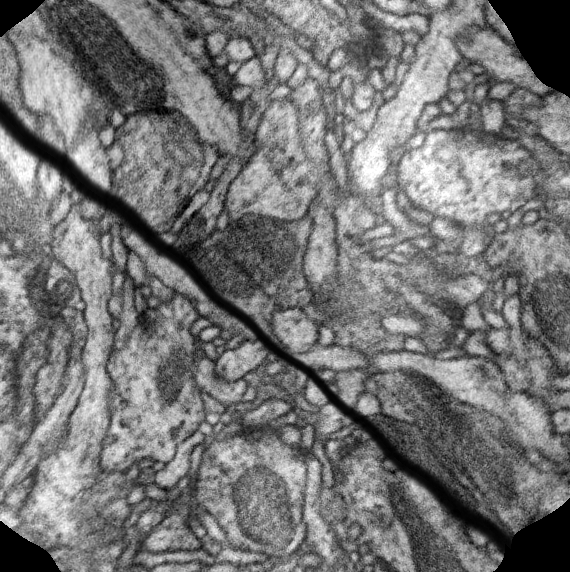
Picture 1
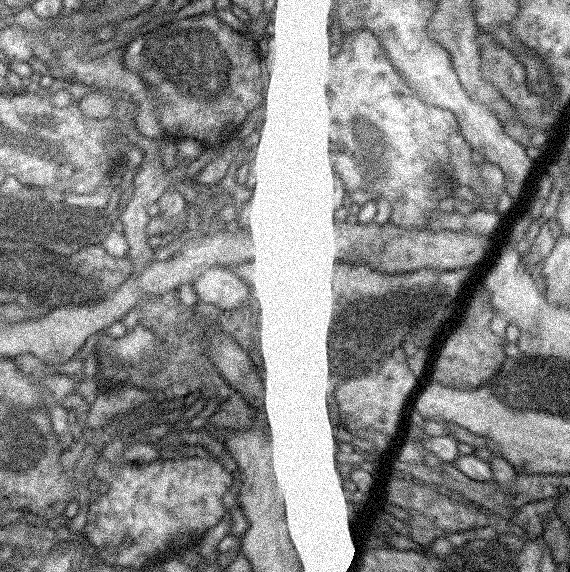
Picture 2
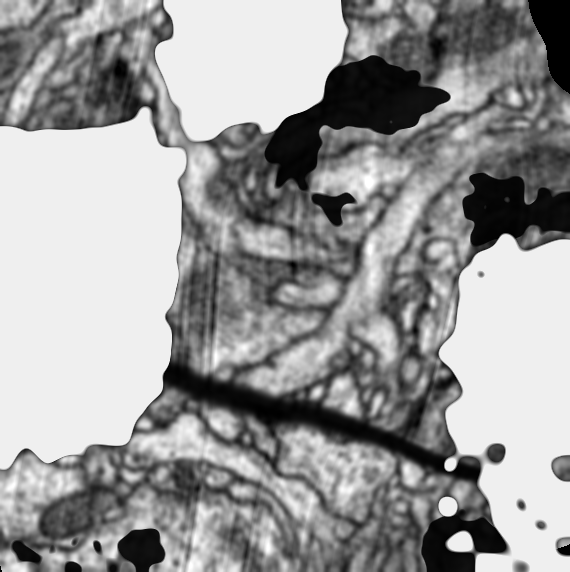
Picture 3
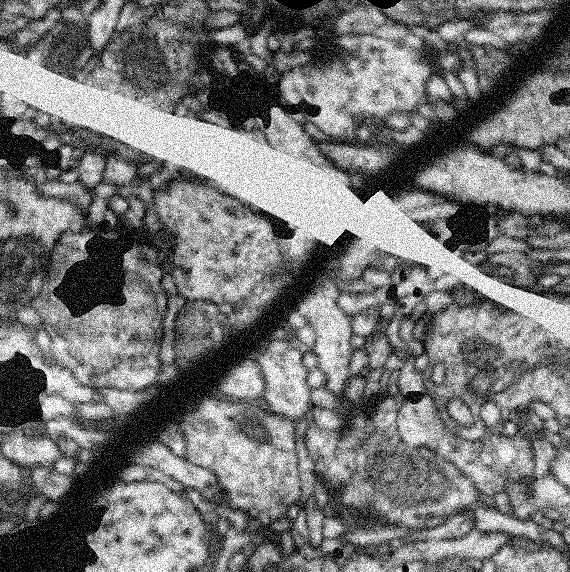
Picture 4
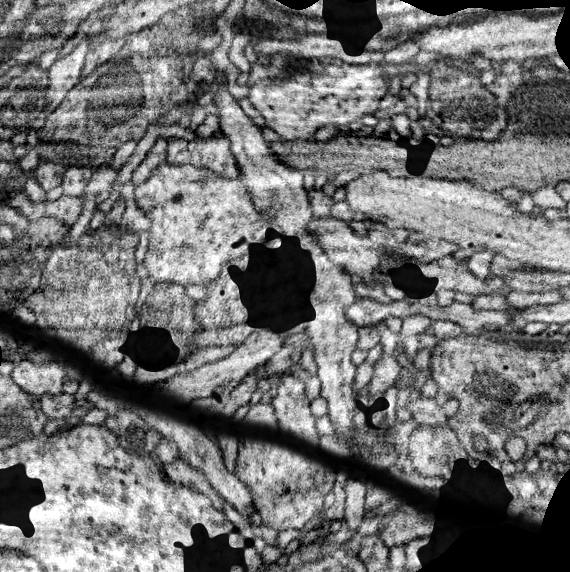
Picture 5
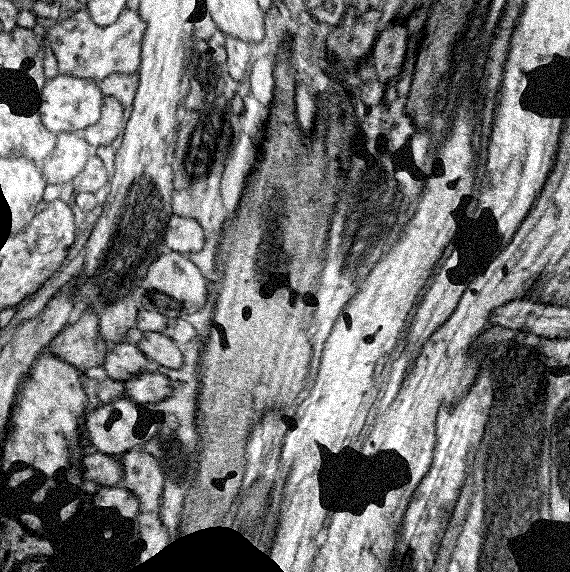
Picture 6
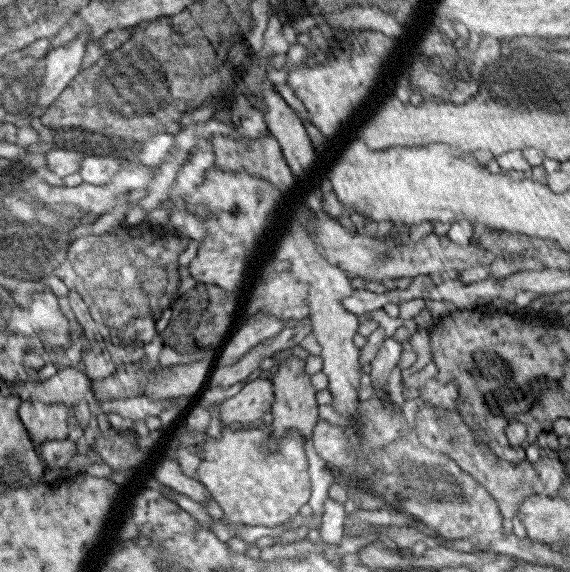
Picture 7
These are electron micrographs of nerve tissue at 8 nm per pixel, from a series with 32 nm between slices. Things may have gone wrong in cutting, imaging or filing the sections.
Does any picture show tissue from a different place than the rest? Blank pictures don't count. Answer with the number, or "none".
6

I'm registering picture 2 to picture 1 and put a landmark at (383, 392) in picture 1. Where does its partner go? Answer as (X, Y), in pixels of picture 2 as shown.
(110, 265)

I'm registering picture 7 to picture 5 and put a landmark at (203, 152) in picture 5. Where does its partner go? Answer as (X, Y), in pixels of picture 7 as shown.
(254, 156)

